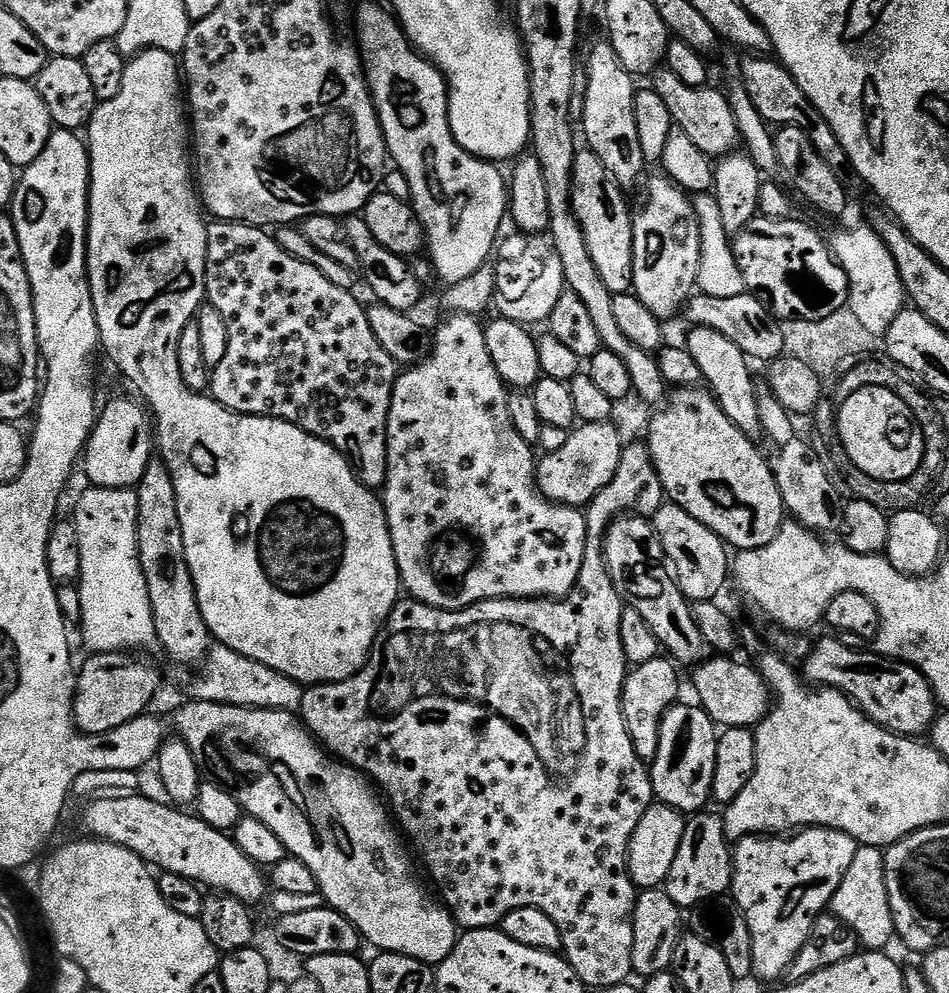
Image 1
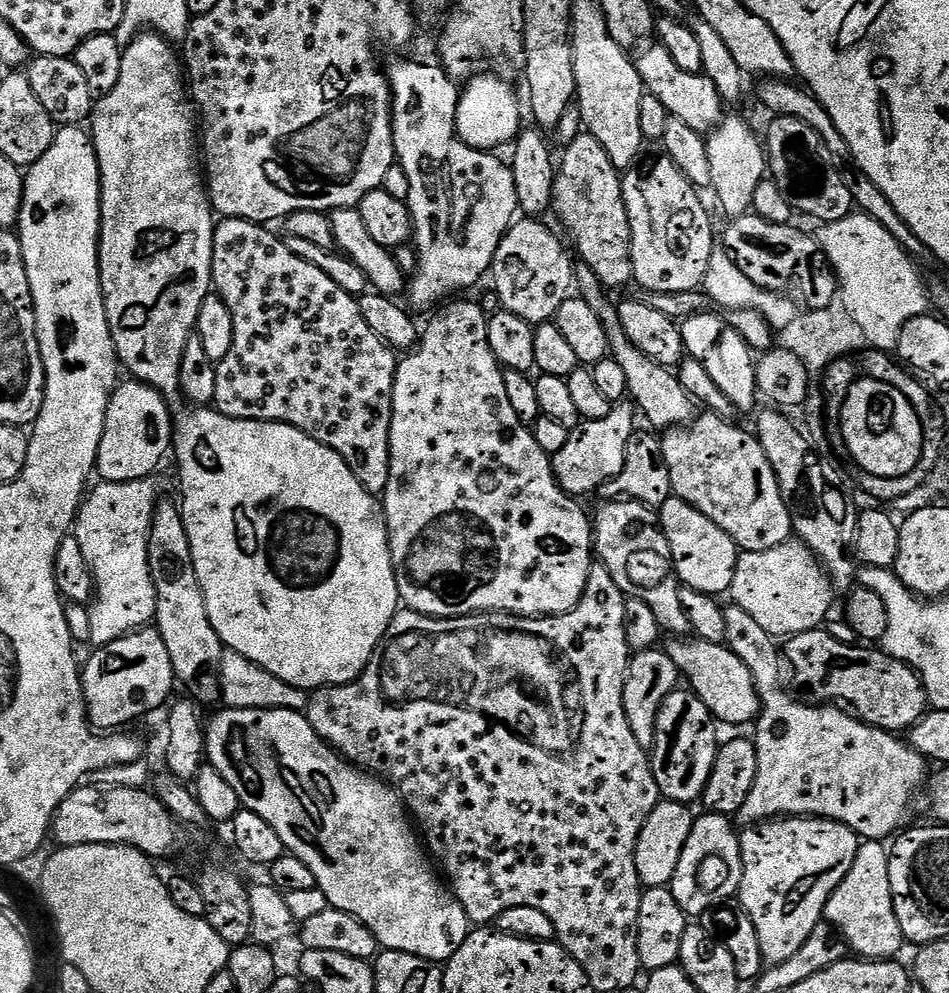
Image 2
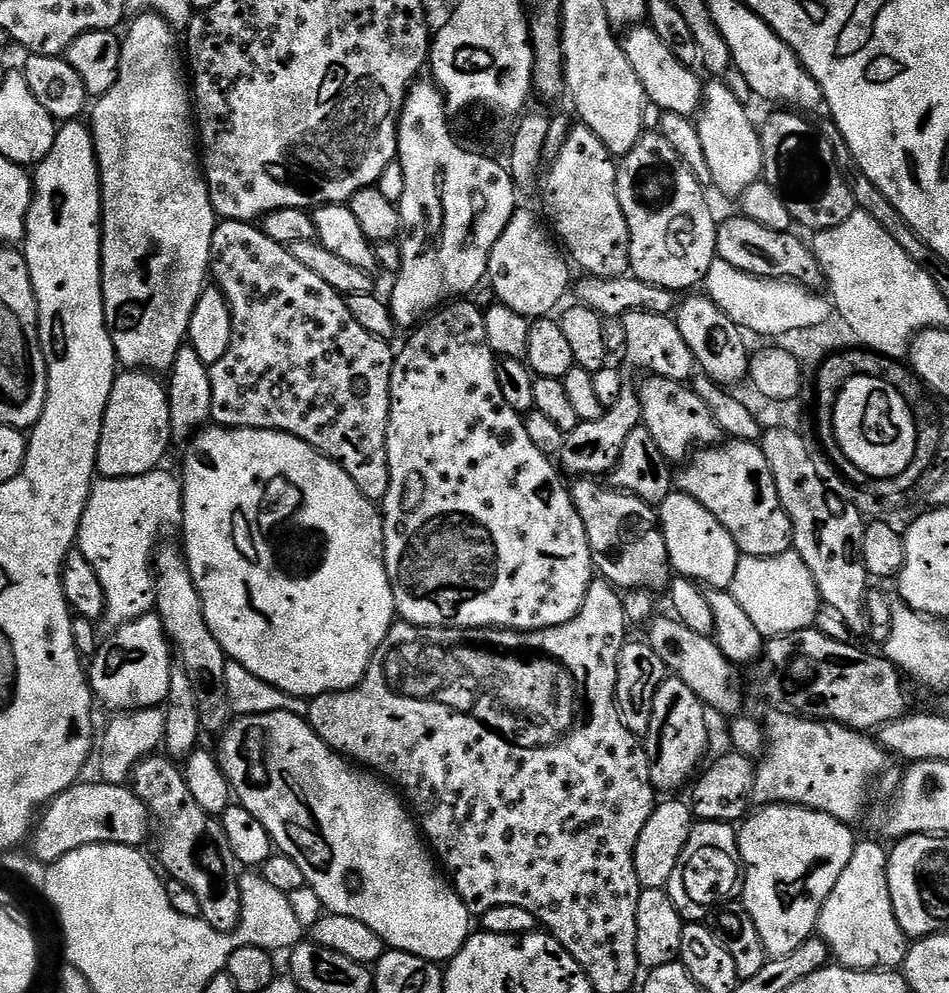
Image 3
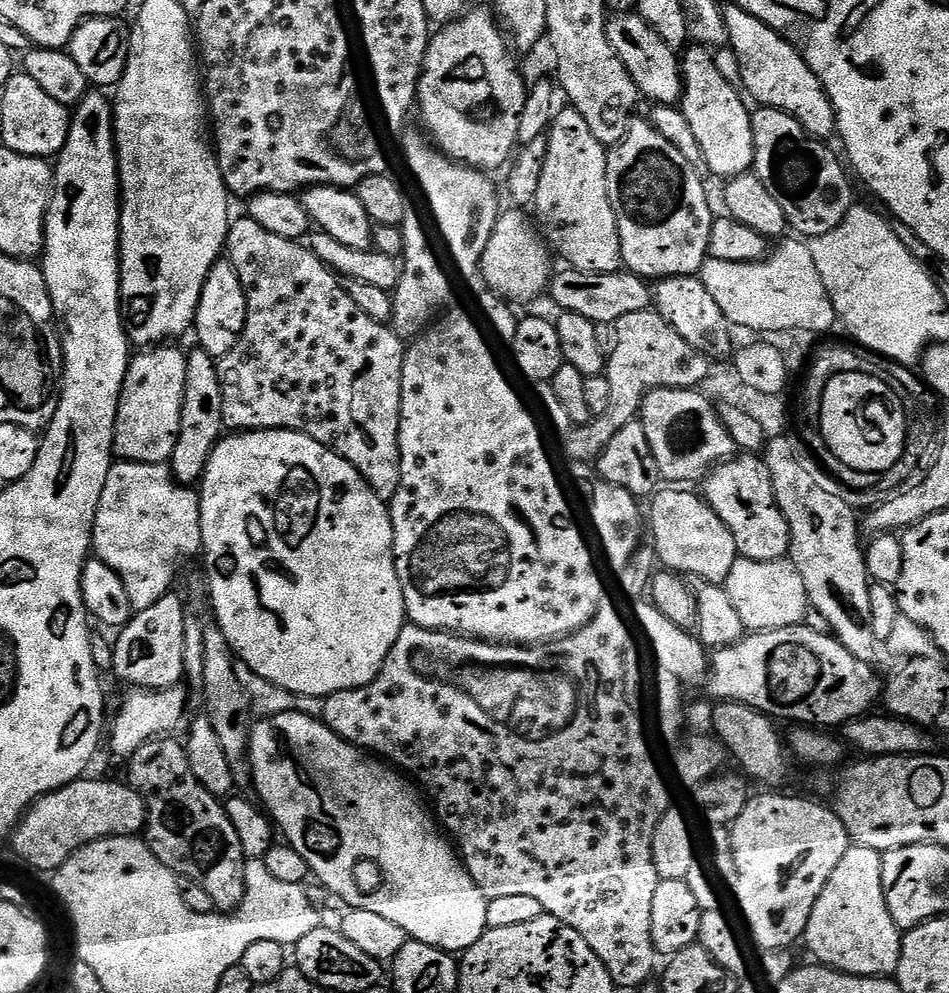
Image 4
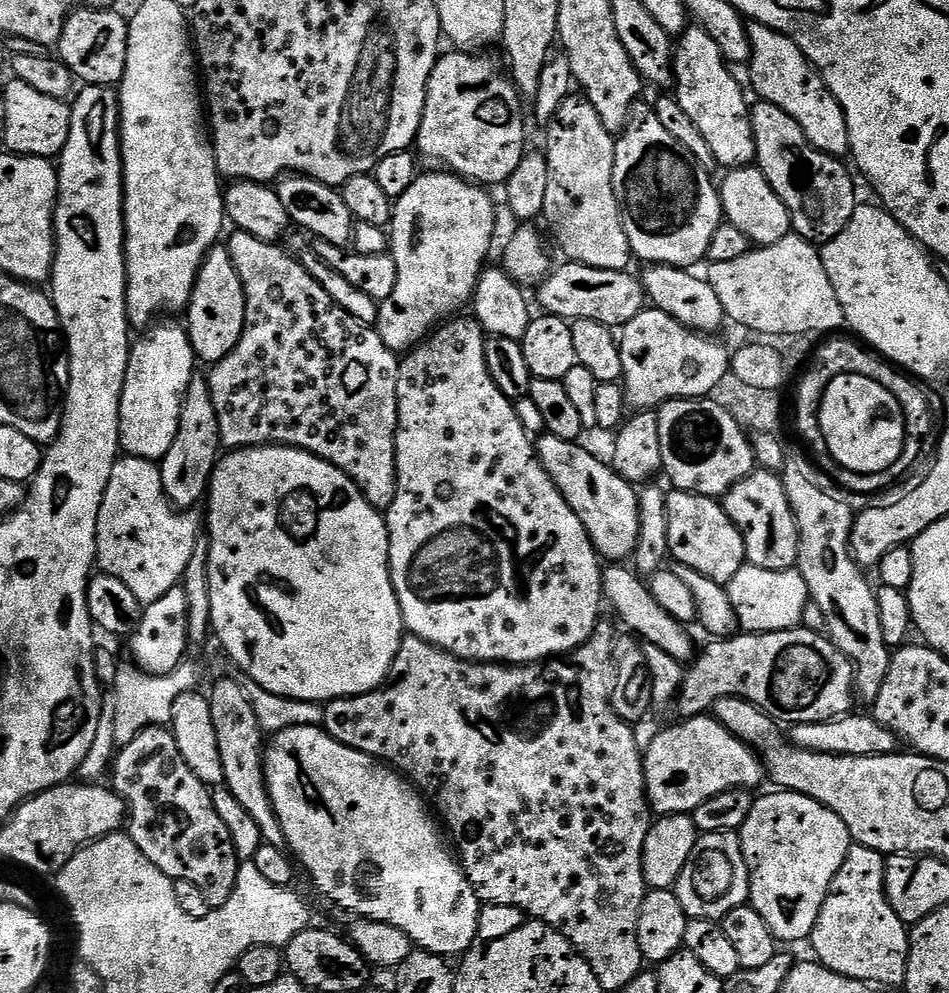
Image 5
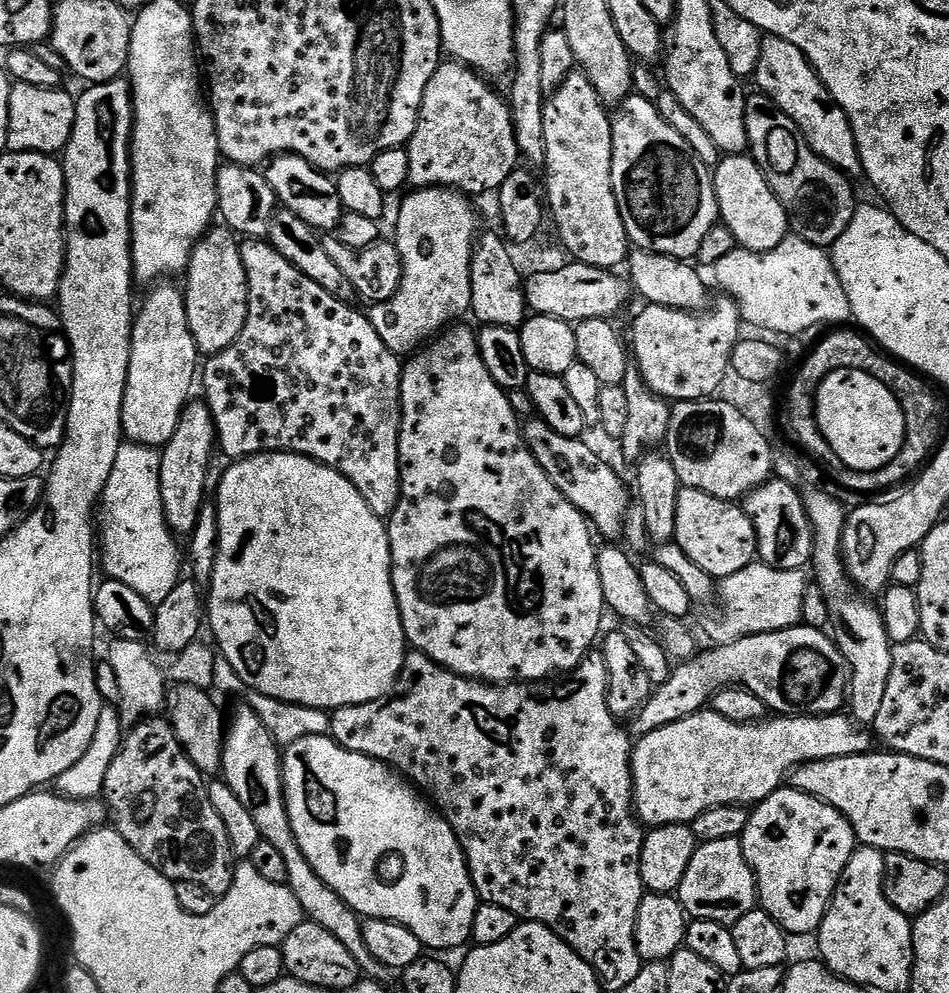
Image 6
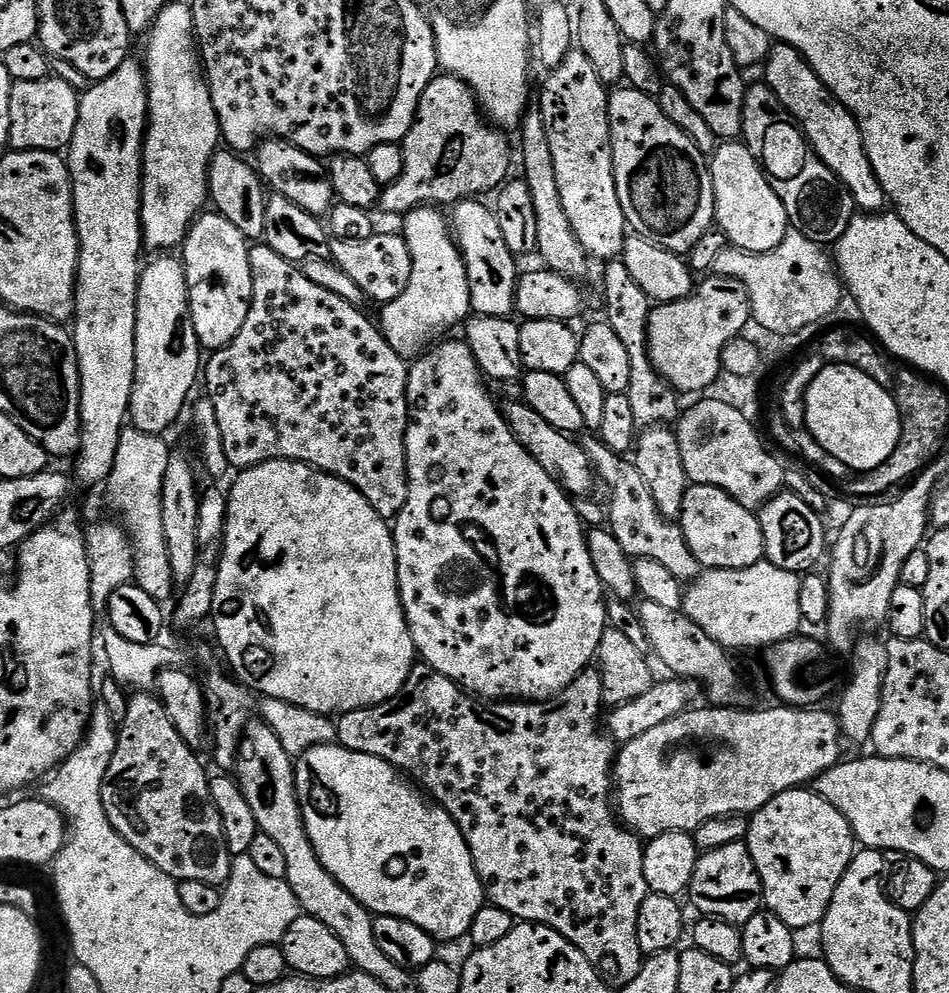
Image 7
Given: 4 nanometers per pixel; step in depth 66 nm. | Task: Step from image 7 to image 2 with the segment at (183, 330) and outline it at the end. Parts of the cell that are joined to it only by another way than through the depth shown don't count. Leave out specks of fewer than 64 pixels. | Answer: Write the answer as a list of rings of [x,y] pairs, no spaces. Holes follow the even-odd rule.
[[[129,379],[128,384],[124,382],[117,383],[115,392],[112,393],[110,399],[108,399],[108,409],[106,410],[106,420],[102,426],[102,436],[100,438],[100,445],[98,446],[98,452],[96,454],[96,464],[94,467],[95,475],[104,482],[134,482],[135,480],[146,480],[153,475],[152,471],[159,466],[164,460],[164,455],[169,455],[170,443],[172,440],[172,416],[166,412],[163,397],[160,396],[155,389],[149,387],[148,384],[141,384],[139,380]]]

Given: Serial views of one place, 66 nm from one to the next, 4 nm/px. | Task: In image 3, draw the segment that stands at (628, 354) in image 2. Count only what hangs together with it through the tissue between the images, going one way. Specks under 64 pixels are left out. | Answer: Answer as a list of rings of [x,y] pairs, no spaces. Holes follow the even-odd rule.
[[[649,375],[640,384],[638,399],[643,427],[650,430],[650,438],[658,442],[658,450],[673,465],[683,465],[697,450],[721,443],[722,431],[714,414],[687,383]]]

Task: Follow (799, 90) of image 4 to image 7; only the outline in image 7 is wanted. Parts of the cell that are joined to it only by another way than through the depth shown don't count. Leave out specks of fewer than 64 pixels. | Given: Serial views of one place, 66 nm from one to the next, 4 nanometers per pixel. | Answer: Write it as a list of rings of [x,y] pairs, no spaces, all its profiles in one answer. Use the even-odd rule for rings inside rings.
[[[777,43],[771,49],[767,59],[762,65],[764,71],[763,79],[770,90],[778,94],[778,102],[782,102],[784,111],[800,125],[800,131],[808,138],[808,143],[818,154],[818,158],[840,181],[848,187],[848,192],[852,196],[852,201],[856,203],[857,209],[864,214],[876,214],[885,207],[886,197],[874,170],[870,166],[870,158],[864,149],[864,139],[860,133],[858,122],[848,112],[848,109],[829,92],[828,87],[820,81],[818,74],[804,60],[804,55],[794,46]]]

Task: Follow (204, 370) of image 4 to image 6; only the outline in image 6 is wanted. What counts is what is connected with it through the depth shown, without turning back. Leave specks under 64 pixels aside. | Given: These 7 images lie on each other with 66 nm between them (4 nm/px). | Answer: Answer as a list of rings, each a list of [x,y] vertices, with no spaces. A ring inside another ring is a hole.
[[[196,399],[184,405],[184,413],[178,418],[178,430],[174,430],[174,438],[170,438],[170,442],[160,452],[162,506],[166,522],[180,538],[190,537],[195,530],[200,508],[206,501],[207,472],[218,448],[212,412],[203,399]]]

